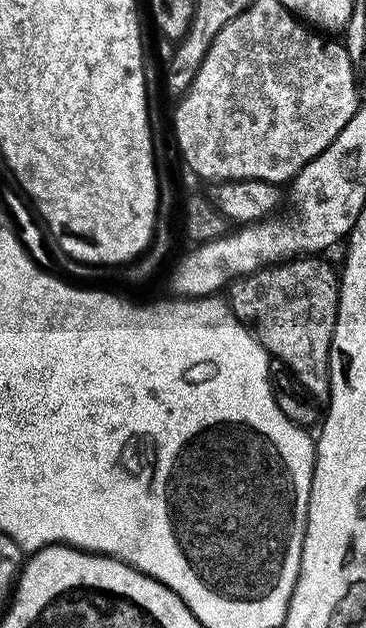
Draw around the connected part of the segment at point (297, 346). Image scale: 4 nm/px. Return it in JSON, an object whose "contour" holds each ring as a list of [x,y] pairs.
{"contour":[[[301,255],[291,261],[281,261],[261,269],[259,273],[236,278],[226,289],[228,306],[240,324],[260,340],[260,346],[275,360],[286,363],[286,367],[302,379],[302,387],[306,387],[317,399],[327,398],[330,391],[330,343],[334,335],[336,308],[340,306],[337,270],[332,270],[331,263],[324,259],[320,255]]]}

